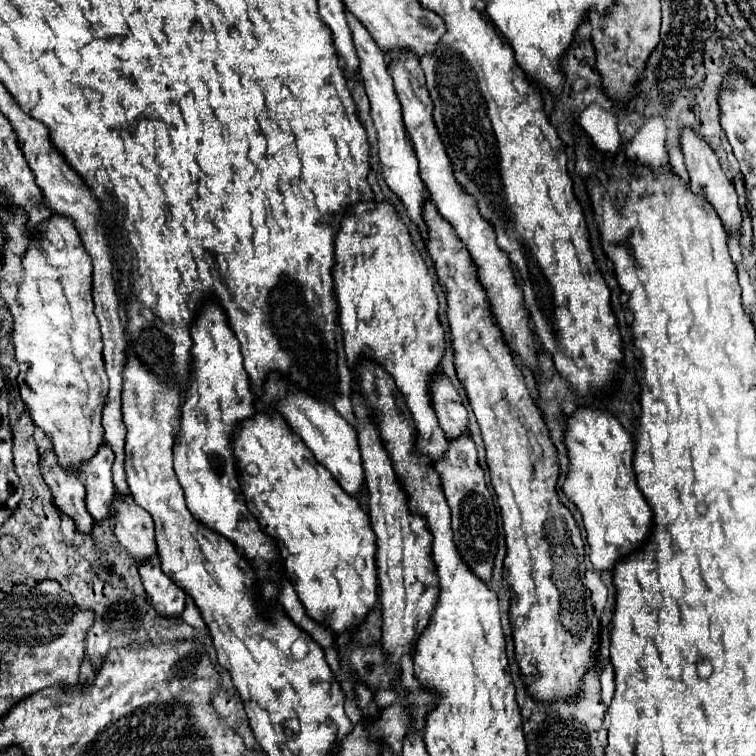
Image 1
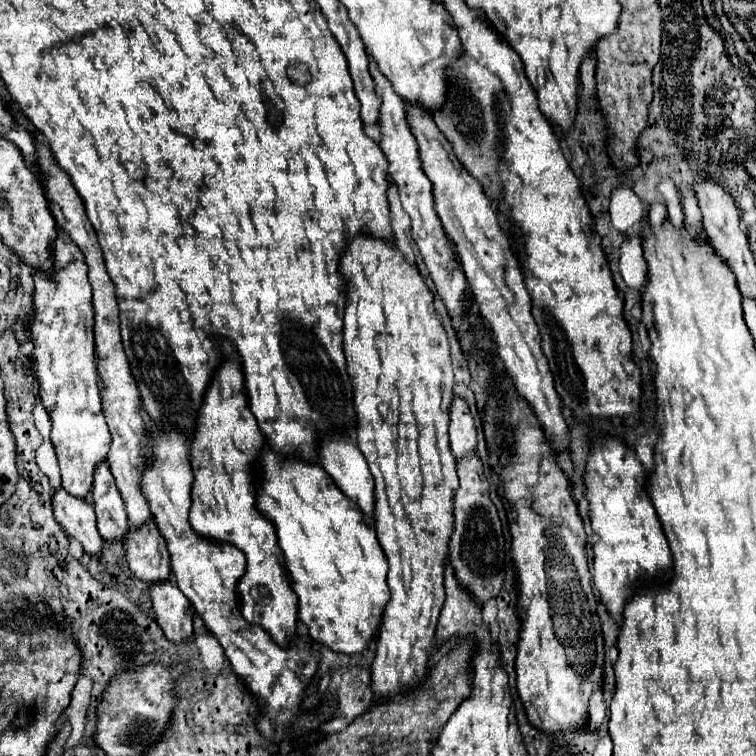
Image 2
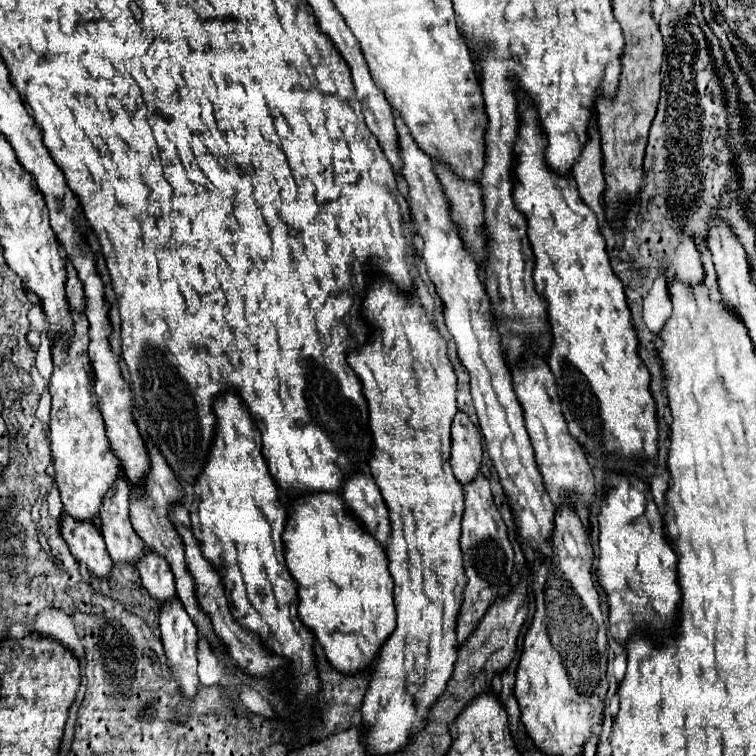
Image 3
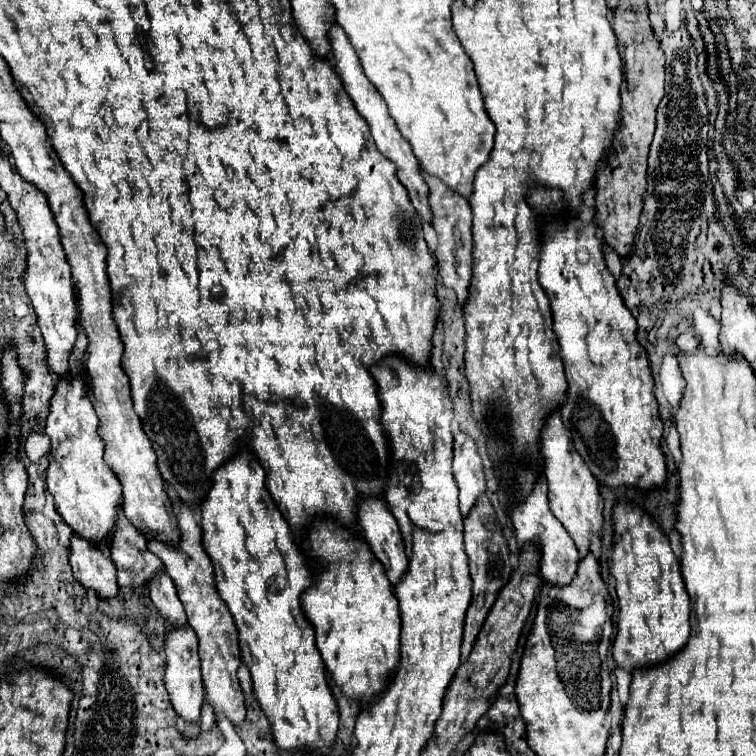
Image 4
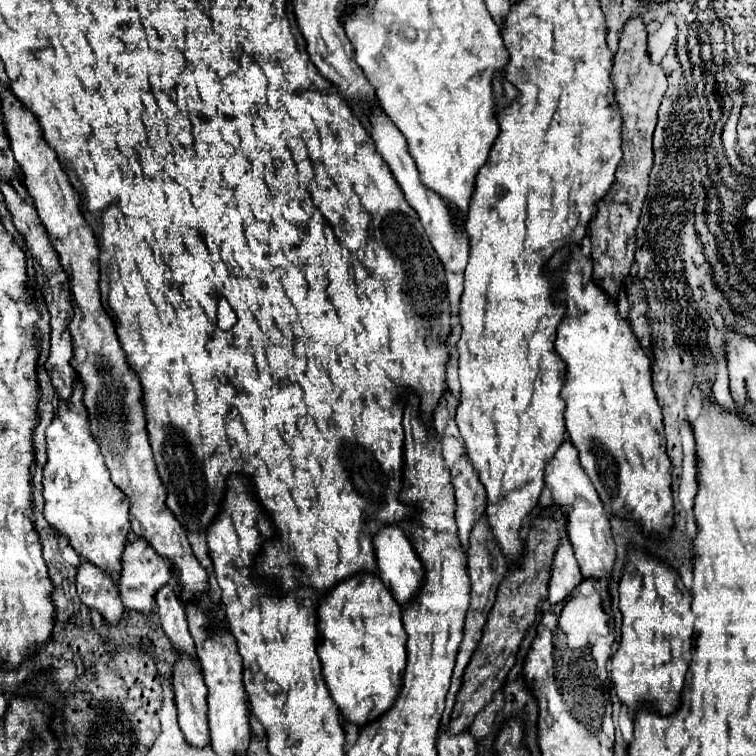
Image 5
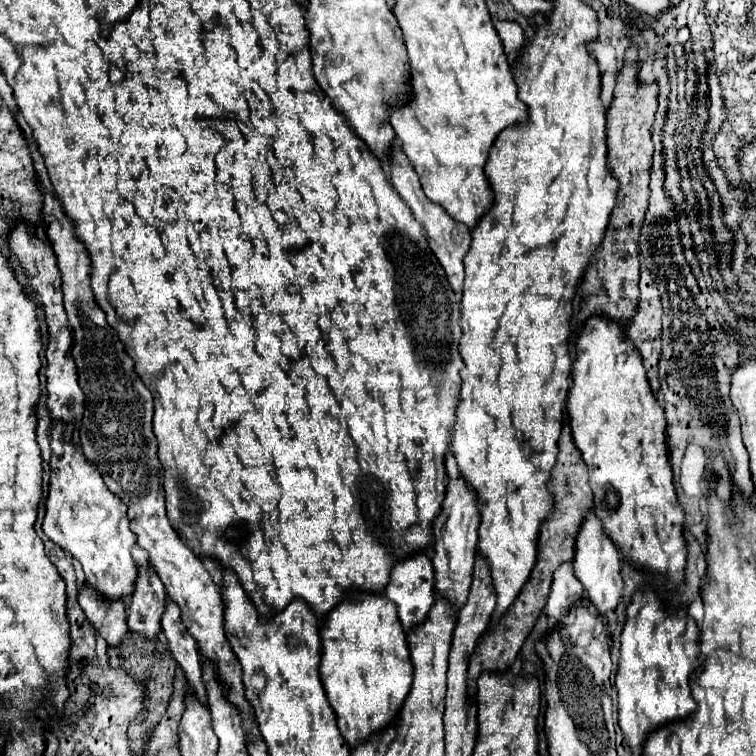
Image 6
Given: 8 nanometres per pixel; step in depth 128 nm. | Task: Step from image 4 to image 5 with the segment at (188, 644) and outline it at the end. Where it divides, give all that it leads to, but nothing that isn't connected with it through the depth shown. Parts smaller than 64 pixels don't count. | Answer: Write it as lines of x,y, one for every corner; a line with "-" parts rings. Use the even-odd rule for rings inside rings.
178,656
172,670
172,688
178,710
178,724
184,738
196,748
208,746
208,706
200,662
190,656

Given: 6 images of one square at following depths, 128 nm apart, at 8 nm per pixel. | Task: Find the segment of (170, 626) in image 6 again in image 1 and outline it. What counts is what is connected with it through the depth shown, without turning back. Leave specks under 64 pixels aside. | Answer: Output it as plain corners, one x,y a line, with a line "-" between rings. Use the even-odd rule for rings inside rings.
116,492
116,516
112,518
114,536
134,556
136,562
148,560
156,554
154,520
132,500
132,496

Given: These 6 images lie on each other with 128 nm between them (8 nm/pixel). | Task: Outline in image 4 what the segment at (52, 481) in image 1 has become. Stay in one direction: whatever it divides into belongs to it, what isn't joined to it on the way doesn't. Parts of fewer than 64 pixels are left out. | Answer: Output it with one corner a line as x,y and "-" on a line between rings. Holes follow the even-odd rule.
76,532
70,538
70,564
74,578
84,588
94,588
100,598
112,598
118,594
116,568
112,560
92,542
76,536

